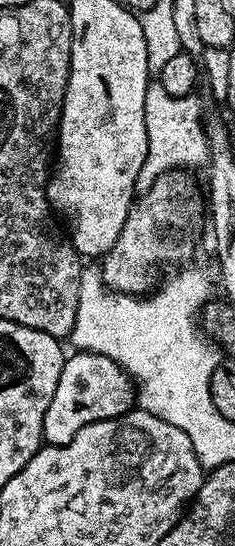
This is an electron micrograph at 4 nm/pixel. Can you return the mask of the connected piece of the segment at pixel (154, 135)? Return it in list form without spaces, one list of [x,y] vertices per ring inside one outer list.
[[[157,80],[148,83],[145,94],[147,163],[137,176],[136,195],[147,193],[159,176],[176,170],[204,169],[210,163],[203,121],[202,101],[196,95],[171,96]]]

